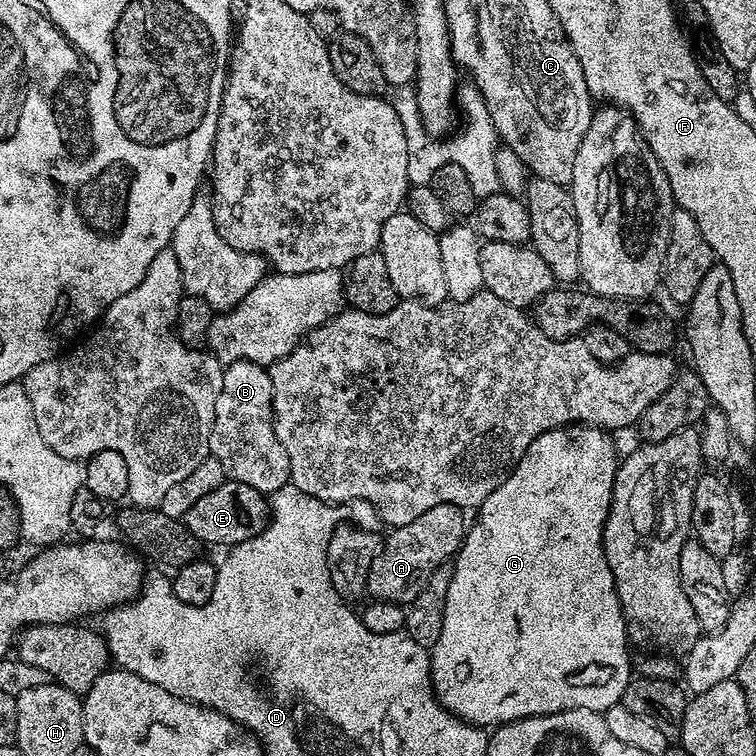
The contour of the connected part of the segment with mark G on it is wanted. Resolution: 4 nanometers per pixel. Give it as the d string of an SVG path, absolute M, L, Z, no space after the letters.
M569 426L550 430L534 442L522 454L522 458L514 466L514 470L480 503L475 513L476 525L467 529L464 542L454 557L450 590L446 590L446 610L442 622L442 634L438 634L438 642L432 645L432 689L436 691L436 699L447 712L453 712L459 720L485 730L495 730L502 724L515 720L525 720L531 716L549 716L566 710L590 710L603 714L610 706L620 703L628 681L634 676L634 660L628 657L629 625L624 619L624 611L616 593L614 574L606 562L604 553L604 523L610 510L614 478L618 467L616 444L603 428L591 426Z

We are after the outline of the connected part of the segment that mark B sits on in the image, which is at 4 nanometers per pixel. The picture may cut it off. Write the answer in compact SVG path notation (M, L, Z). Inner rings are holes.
M239 360L225 367L222 390L214 402L214 422L208 450L215 460L222 462L225 477L234 482L242 482L265 494L277 492L283 484L289 483L290 458L286 458L286 450L282 442L278 442L278 434L272 425L272 377L265 365Z

